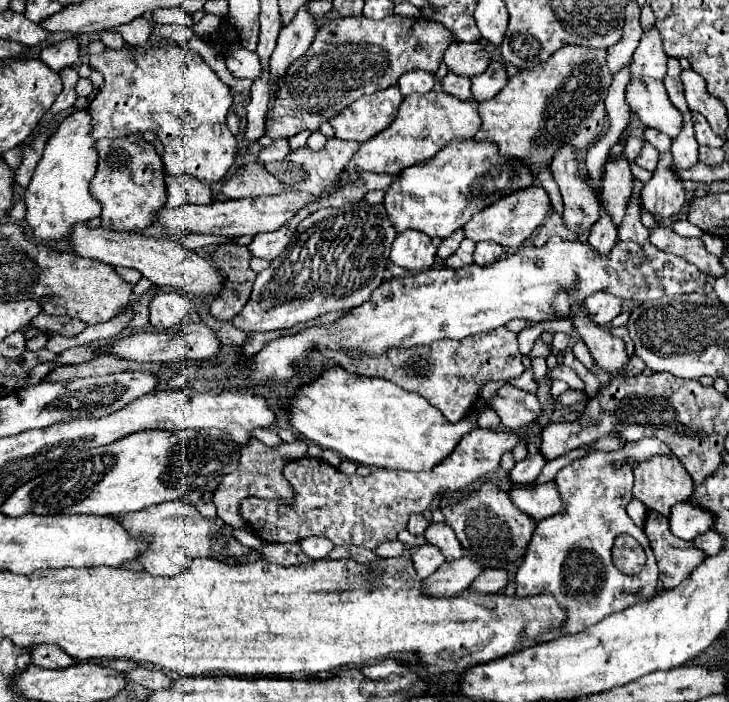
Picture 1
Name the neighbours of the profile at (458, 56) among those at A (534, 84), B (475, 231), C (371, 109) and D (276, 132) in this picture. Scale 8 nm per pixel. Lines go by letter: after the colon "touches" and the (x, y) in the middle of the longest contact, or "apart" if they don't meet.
A: apart
B: apart
C: apart
D: touches (446, 50)

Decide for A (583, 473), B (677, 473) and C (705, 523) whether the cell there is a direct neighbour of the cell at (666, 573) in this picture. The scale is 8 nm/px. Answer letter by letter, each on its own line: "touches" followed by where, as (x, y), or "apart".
A: touches (652, 551)
B: touches (659, 513)
C: touches (674, 533)

